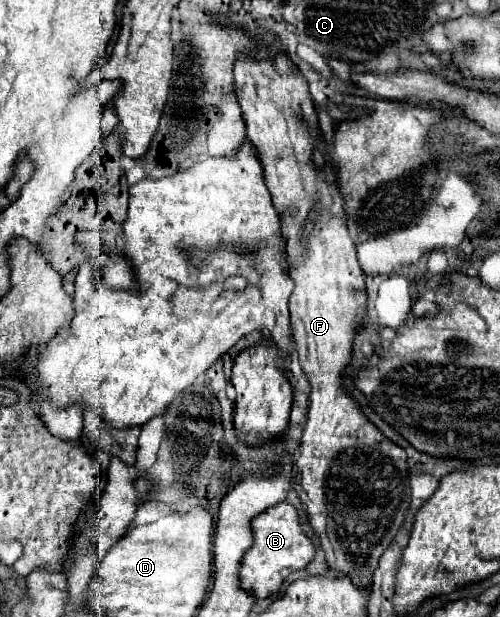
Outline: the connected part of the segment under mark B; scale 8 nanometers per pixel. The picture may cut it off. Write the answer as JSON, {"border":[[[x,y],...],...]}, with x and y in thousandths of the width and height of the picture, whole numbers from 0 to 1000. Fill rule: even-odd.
{"border":[[[556,815],[532,825],[528,831],[504,841],[500,857],[508,867],[508,880],[480,909],[476,942],[484,958],[496,958],[512,971],[532,971],[560,955],[564,942],[580,929],[608,922],[628,906],[628,883],[604,864],[596,848],[596,831],[580,815]]]}

